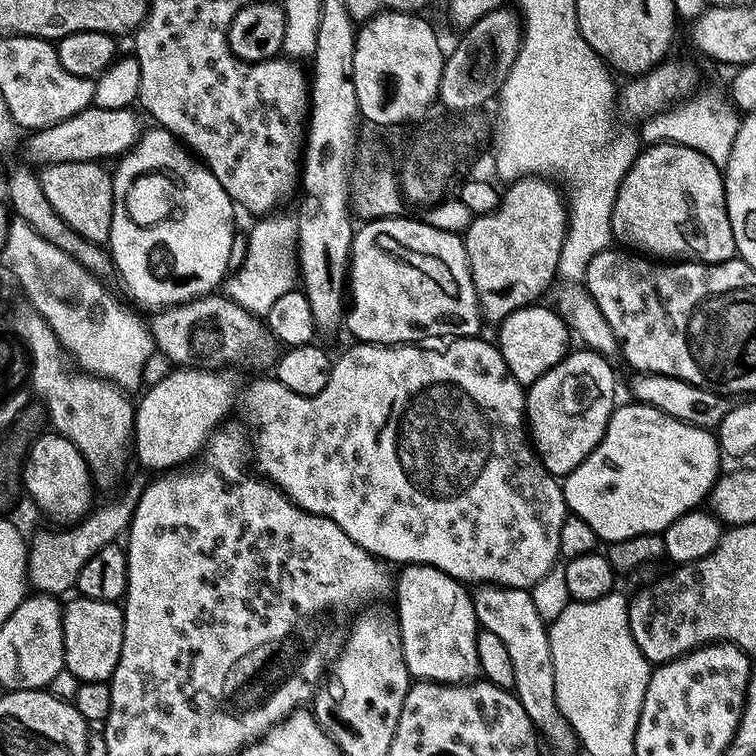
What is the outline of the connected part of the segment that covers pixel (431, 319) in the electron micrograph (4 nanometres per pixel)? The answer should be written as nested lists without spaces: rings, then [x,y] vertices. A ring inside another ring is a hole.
[[[403,215],[394,216],[386,220],[369,220],[363,225],[364,229],[357,231],[352,237],[352,254],[350,257],[350,307],[346,312],[346,328],[356,335],[357,341],[366,344],[411,344],[424,342],[427,336],[444,336],[443,338],[476,338],[481,335],[480,303],[474,286],[472,271],[468,265],[468,255],[463,239],[457,233],[438,230],[434,226],[425,224],[423,219],[404,220]]]

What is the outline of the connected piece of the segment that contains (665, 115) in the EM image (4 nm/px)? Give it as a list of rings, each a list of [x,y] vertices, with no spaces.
[[[702,90],[690,96],[688,100],[643,121],[640,128],[640,138],[645,145],[684,145],[688,149],[696,149],[706,154],[715,164],[724,166],[727,165],[734,138],[740,128],[740,116],[736,106],[725,93],[723,95],[716,90]]]

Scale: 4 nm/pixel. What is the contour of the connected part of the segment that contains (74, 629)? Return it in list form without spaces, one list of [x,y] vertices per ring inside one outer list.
[[[79,594],[73,595],[69,604],[62,608],[62,642],[64,643],[65,669],[76,676],[77,681],[111,681],[122,654],[122,634],[124,633],[124,609],[119,603],[110,600],[95,600]]]

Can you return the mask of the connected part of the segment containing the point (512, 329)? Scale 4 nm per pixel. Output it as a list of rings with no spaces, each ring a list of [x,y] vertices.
[[[529,306],[522,310],[514,310],[498,325],[500,340],[498,347],[510,374],[518,383],[529,386],[536,380],[542,378],[560,360],[563,360],[570,352],[568,347],[568,336],[570,340],[570,329],[565,324],[560,313],[551,307]]]

